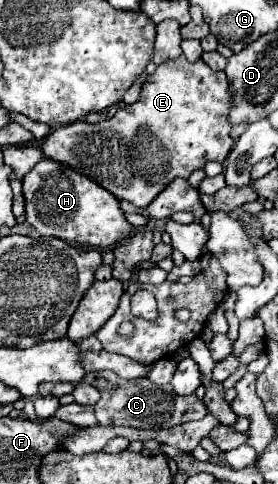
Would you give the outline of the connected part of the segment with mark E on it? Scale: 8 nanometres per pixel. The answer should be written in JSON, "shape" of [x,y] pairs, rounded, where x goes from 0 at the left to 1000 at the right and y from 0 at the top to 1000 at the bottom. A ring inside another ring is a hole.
{"shape":[[[640,116],[633,124],[576,132],[561,149],[532,157],[504,202],[482,215],[446,219],[396,248],[353,256],[259,252],[245,256],[245,264],[201,264],[165,281],[151,314],[165,326],[230,335],[295,355],[302,364],[403,397],[424,413],[460,413],[496,430],[525,430],[626,368],[676,368],[698,351],[734,347],[748,331],[813,331],[835,306],[827,256],[813,248],[820,219],[827,190],[813,153],[770,149],[727,124],[676,128],[662,116]]]}

